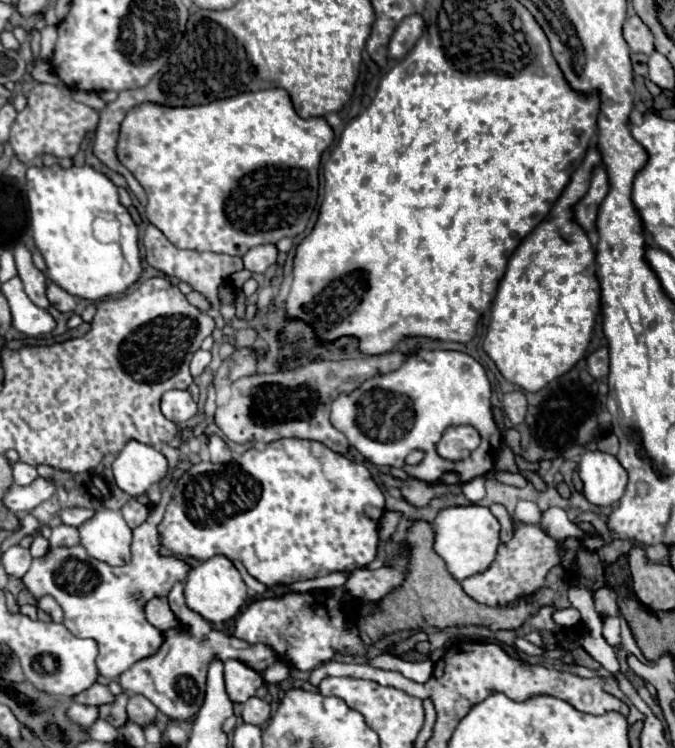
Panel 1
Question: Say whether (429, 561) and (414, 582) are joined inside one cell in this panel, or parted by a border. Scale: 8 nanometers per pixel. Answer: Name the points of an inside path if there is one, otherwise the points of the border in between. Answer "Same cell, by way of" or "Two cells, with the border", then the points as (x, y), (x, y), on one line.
Same cell, by way of (421, 570)

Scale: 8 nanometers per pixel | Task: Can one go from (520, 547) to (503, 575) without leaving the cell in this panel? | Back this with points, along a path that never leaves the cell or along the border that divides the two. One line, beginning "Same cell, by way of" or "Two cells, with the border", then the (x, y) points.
Same cell, by way of (515, 563)

